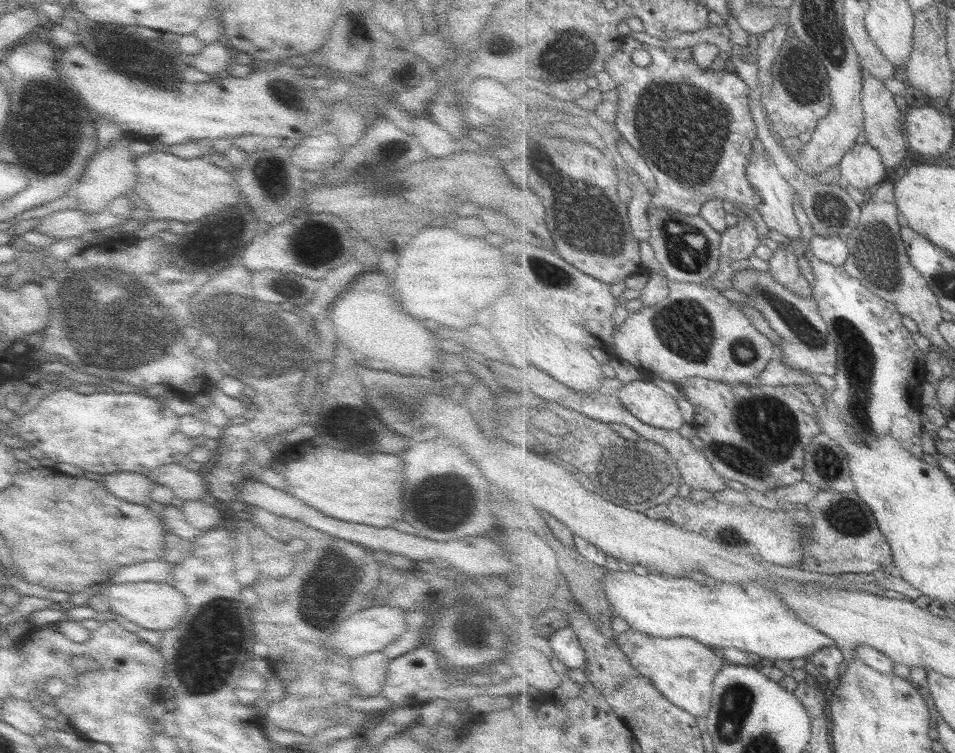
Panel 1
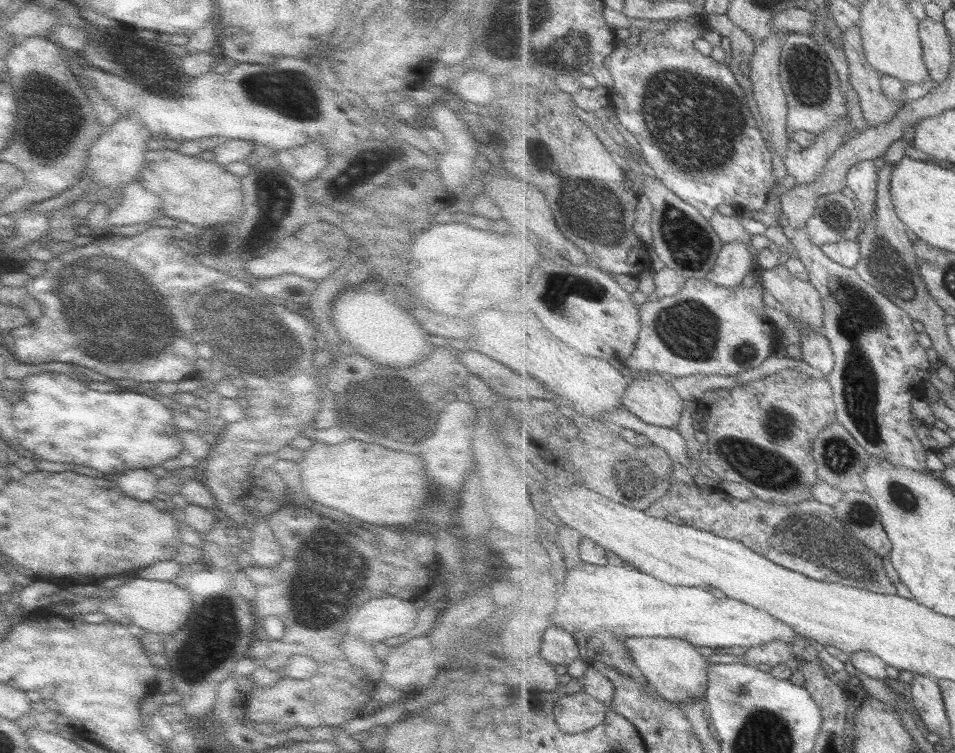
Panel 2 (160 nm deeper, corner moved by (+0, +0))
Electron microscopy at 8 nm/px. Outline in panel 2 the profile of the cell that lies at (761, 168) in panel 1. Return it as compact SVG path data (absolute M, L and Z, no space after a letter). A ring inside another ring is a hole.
M783 212L779 226L793 245L795 252L798 253L798 258L807 267L808 281L823 297L824 335L828 337L836 357L833 373L826 379L835 392L837 422L845 427L870 455L884 456L891 460L892 464L903 468L911 468L919 472L927 471L925 460L927 460L928 449L924 447L923 441L916 432L912 404L916 400L915 386L921 386L930 381L931 364L929 362L931 360L927 356L927 350L917 342L919 333L913 326L913 317L910 317L904 308L895 304L888 296L879 292L875 286L869 284L855 269L847 268L831 260L821 247L811 242L807 228L793 229L793 225Z

